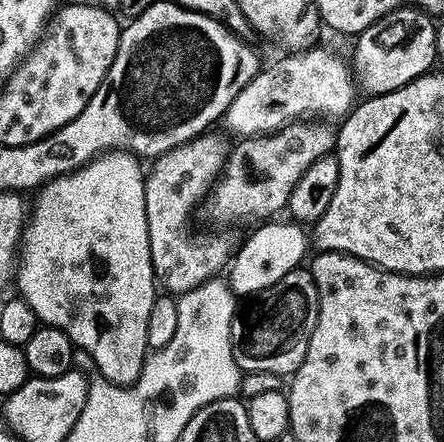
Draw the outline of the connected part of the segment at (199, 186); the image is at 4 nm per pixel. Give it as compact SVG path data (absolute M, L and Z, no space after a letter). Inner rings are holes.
M203 133L157 156L154 168L149 168L145 176L152 265L161 286L163 283L170 293L196 289L207 279L215 278L232 258L232 247L226 243L190 243L190 214L199 210L202 200L217 183L228 154L228 143L214 134Z

